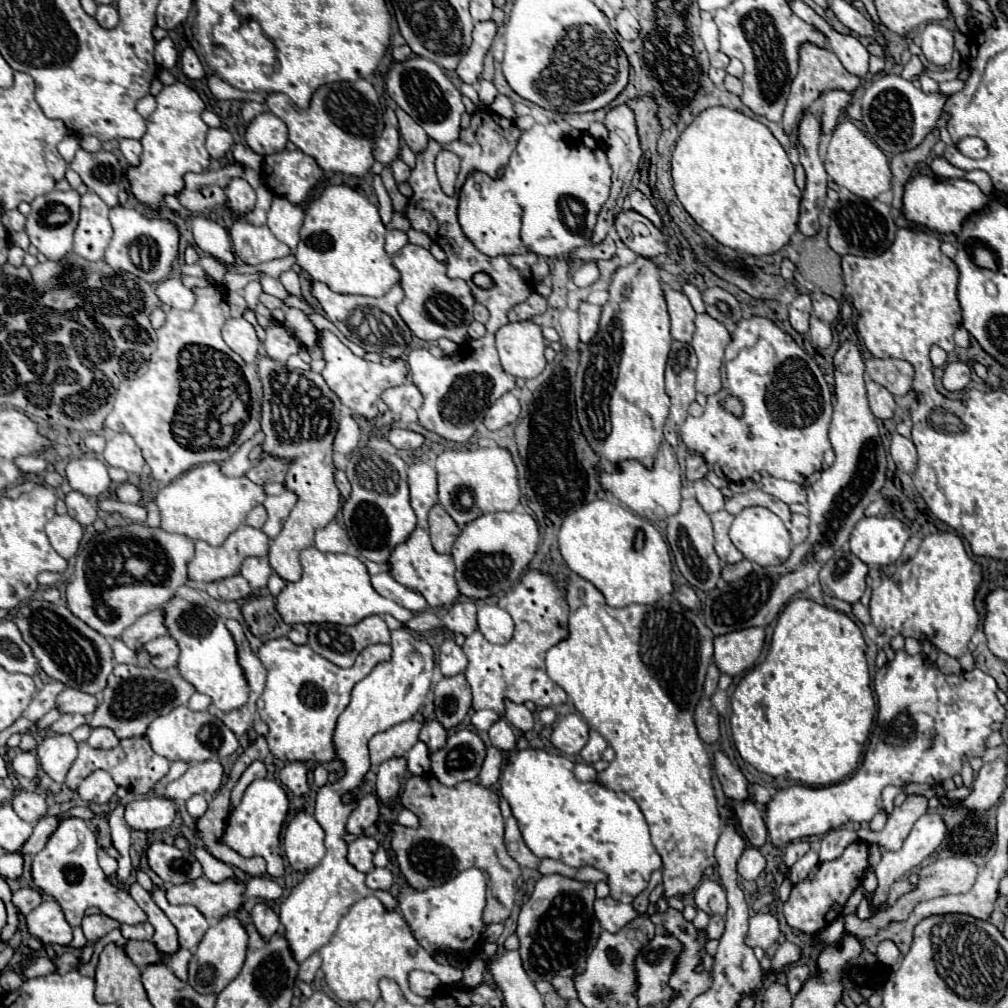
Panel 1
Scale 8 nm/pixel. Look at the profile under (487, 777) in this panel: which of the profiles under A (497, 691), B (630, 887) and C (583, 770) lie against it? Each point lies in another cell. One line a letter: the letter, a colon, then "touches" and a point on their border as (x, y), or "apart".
A: apart
B: touches (500, 773)
C: apart

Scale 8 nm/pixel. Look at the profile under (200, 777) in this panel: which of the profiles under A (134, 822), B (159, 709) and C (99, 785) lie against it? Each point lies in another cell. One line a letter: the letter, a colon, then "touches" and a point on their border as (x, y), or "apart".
A: touches (169, 798)
B: apart
C: apart

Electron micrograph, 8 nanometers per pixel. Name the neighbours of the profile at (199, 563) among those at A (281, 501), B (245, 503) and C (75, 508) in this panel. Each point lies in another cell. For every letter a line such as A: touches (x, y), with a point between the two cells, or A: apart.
A: touches (265, 534)
B: touches (222, 541)
C: apart

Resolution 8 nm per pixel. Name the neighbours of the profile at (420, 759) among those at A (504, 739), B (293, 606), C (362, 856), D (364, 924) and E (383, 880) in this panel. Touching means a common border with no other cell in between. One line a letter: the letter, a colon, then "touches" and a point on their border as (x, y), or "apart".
A: apart
B: apart
C: apart
D: apart
E: apart

